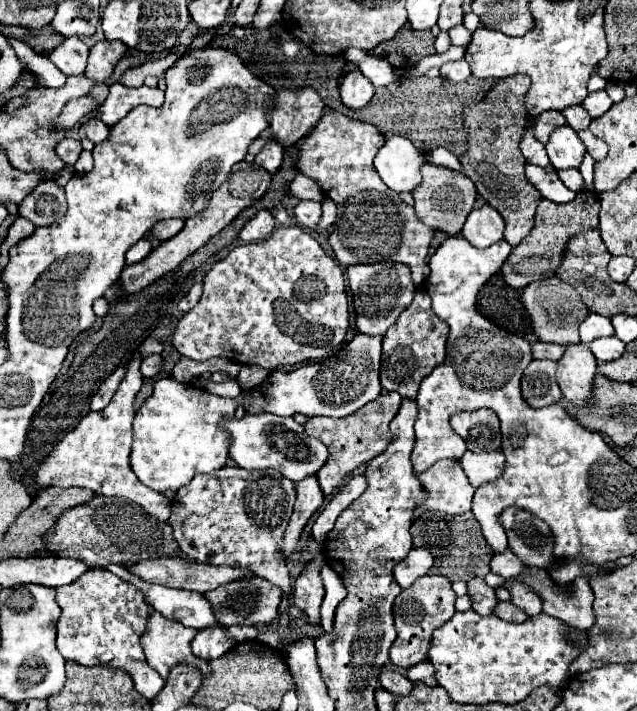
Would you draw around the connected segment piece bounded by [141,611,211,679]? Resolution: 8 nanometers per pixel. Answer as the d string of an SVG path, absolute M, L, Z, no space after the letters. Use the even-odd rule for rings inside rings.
M151 613L147 619L147 629L141 637L141 647L149 667L153 667L163 679L177 663L195 663L203 675L207 675L209 663L199 661L191 653L191 641L197 635L195 629L183 627L179 621L171 621L161 613Z

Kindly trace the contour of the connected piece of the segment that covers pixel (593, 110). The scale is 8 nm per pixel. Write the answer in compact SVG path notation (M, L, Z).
M597 91L597 93L589 93L587 99L585 99L581 105L583 105L583 109L589 113L591 119L597 119L597 117L605 115L605 113L611 109L613 101L609 99L609 95L607 95L605 91Z

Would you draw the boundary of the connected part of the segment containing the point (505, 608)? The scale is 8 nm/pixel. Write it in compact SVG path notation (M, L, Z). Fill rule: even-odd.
M499 601L493 613L503 621L513 621L513 623L523 623L529 619L529 615L525 611L519 611L511 601Z

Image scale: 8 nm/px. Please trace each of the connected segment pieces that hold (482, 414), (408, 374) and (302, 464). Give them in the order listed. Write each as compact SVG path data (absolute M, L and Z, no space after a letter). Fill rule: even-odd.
M479 409L471 413L453 415L451 427L465 441L467 449L473 453L501 449L499 419L491 409Z
M417 291L413 303L399 315L395 325L383 335L381 387L399 393L405 399L415 399L421 379L427 377L433 371L433 367L445 361L447 337L449 327L433 313L429 295L425 291Z
M245 413L241 419L221 419L219 427L229 433L229 457L243 469L277 469L287 479L301 481L307 475L315 475L329 457L327 447L319 439L307 435L293 417L279 417L271 413Z

